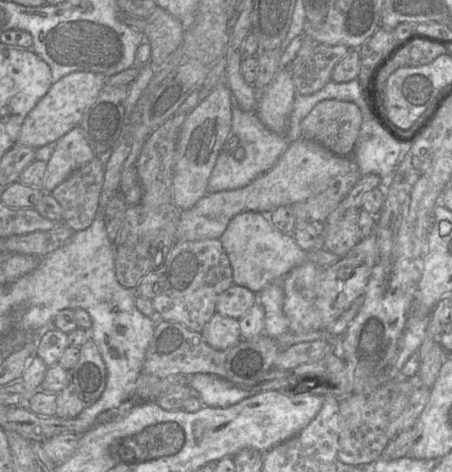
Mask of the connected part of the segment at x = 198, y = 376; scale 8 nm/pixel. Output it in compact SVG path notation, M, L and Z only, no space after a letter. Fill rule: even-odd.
M196 373L189 376L188 385L191 387L193 393L198 393L200 395L203 406L215 408L227 408L250 397L252 394L255 394L227 381L226 379L205 373Z

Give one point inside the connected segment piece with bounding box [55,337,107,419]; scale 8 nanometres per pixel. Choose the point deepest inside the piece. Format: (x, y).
(86, 381)

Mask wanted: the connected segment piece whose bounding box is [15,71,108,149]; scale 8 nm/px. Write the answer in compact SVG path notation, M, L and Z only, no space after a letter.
M76 71L53 83L46 95L26 116L15 144L38 149L49 143L57 142L79 125L104 88L107 78L99 73Z

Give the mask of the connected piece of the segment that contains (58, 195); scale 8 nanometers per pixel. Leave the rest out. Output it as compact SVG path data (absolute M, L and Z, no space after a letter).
M95 156L50 193L63 209L63 223L74 232L92 224L99 208L104 174L105 165L99 156Z

